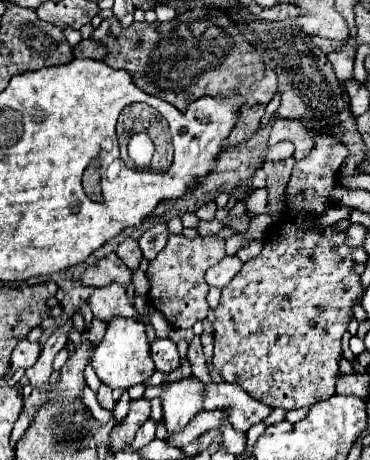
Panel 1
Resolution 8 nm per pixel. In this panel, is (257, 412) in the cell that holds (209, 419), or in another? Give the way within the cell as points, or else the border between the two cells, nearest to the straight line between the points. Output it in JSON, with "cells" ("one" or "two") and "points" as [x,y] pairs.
{"cells":"two","points":[[203,409],[213,410],[216,408],[227,408],[229,410],[229,423]]}

